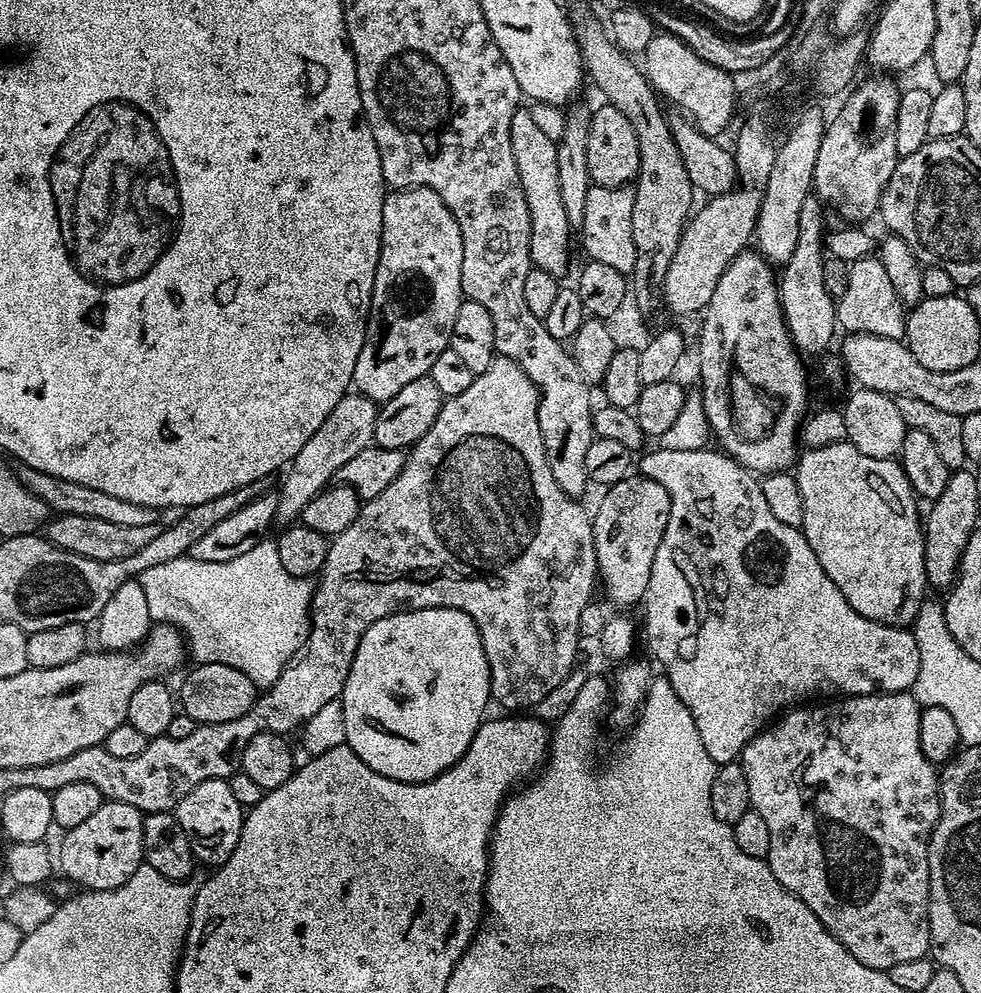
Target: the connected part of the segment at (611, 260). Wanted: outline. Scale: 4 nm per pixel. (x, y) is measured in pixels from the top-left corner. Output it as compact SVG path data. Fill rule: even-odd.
M594 186L586 194L586 210L582 210L582 222L578 236L584 239L588 260L603 262L613 270L630 274L634 270L634 194L635 187Z

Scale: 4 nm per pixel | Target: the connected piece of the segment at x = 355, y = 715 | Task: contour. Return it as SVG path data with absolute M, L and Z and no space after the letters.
M419 608L413 612L395 612L393 616L382 618L362 634L358 642L358 650L354 654L354 662L350 662L350 674L346 674L344 689L340 695L342 706L342 718L345 719L344 743L370 766L378 774L386 778L394 778L398 782L407 784L421 784L427 780L433 780L438 774L442 774L450 766L454 766L466 754L474 734L479 730L485 719L488 704L490 705L490 666L486 662L486 650L482 646L482 638L478 634L478 626L462 610L453 608Z

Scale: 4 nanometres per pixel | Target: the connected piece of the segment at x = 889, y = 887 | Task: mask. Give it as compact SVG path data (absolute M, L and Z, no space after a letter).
M907 691L875 692L872 696L845 696L833 699L831 702L816 702L813 708L808 707L797 706L785 711L779 719L769 723L764 731L759 732L740 752L738 763L742 766L742 774L746 774L746 786L750 786L751 811L762 814L762 819L766 822L767 828L770 829L770 850L767 859L770 870L774 870L774 878L778 878L778 882L782 882L782 886L786 886L786 890L790 890L790 894L802 898L802 902L806 902L806 906L810 906L810 910L814 910L814 918L818 918L818 922L822 922L822 926L826 926L826 930L830 930L830 934L834 934L834 938L838 938L838 942L842 942L842 946L846 946L846 950L850 950L850 954L854 954L854 958L858 958L858 962L862 962L862 966L870 966L873 970L887 970L898 962L910 962L913 958L928 956L930 952L930 937L928 935L928 887L930 886L928 843L932 840L932 831L940 817L940 778L937 765L926 758L919 741L919 718L922 706L911 691Z

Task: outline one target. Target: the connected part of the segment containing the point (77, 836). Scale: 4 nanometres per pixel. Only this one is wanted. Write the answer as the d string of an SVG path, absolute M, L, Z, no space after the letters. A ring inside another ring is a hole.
M105 800L102 806L92 817L86 818L86 822L79 826L67 829L63 833L64 841L60 844L60 856L58 852L58 868L62 871L63 879L79 886L84 890L101 892L102 890L114 890L134 874L144 863L144 851L142 850L142 822L145 813L139 812L134 806L126 806L126 802L114 802Z

